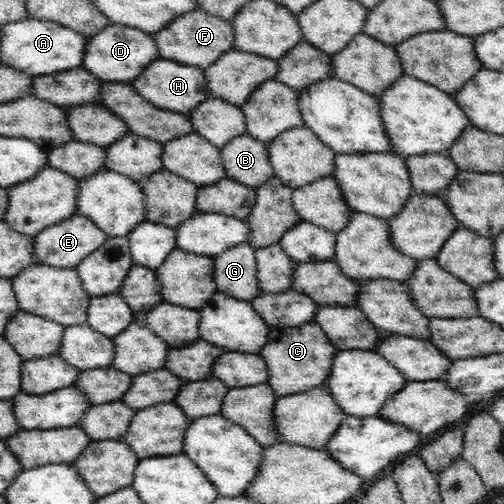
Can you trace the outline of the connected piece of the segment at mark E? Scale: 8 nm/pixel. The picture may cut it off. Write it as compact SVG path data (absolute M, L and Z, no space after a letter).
M74 213L66 220L43 228L33 236L33 256L42 264L62 268L75 267L85 256L88 256L89 252L100 248L107 238L107 234L92 220Z

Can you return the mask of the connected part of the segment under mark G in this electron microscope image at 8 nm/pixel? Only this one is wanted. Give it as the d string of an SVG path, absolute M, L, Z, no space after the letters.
M248 243L231 246L213 257L213 281L216 283L217 290L228 293L236 299L250 302L255 296L264 293L258 288L256 273L255 248Z

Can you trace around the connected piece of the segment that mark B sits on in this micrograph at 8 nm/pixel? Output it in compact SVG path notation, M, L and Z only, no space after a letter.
M242 134L232 138L219 151L228 179L258 189L276 177L264 141Z

